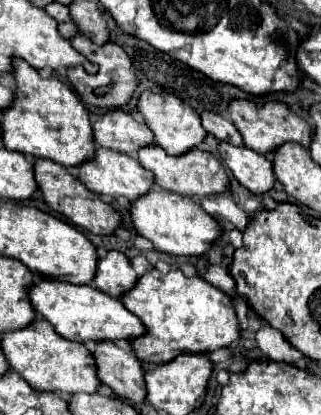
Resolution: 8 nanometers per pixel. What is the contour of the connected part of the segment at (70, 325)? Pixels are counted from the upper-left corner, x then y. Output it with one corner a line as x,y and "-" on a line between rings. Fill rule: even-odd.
40,280
38,284
32,286
30,290
30,300
34,310
48,320
54,330
74,342
104,342
104,340
134,340
146,334
146,326
126,310
126,306
118,300
112,298
94,286
74,286
62,280

